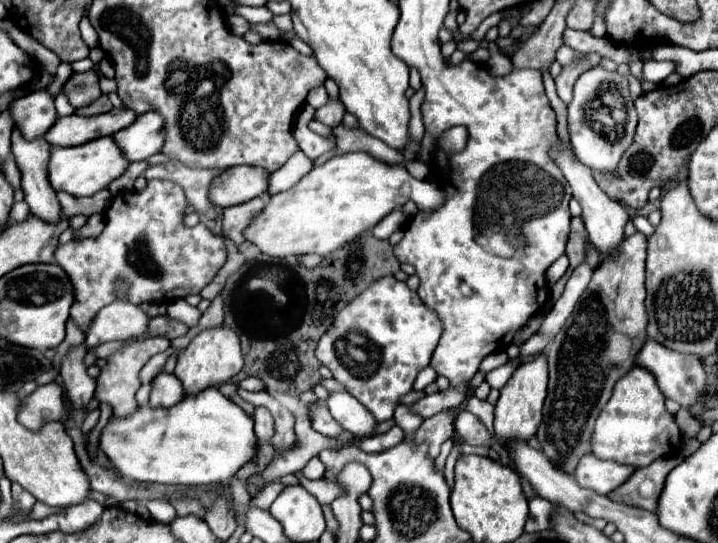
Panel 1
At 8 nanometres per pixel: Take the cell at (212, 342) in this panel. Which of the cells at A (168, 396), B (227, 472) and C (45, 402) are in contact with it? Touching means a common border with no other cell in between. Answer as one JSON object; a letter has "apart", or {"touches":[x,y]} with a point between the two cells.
{"A":{"touches":[181,383]},"B":{"touches":[201,391]},"C":"apart"}

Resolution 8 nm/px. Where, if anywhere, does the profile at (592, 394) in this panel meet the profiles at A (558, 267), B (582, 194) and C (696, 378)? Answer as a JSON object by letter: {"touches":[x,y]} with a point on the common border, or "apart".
{"A":"apart","B":{"touches":[616,250]},"C":{"touches":[638,352]}}

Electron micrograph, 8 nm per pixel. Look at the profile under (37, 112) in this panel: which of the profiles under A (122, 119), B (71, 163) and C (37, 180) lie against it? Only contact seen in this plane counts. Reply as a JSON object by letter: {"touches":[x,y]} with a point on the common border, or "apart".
{"A":{"touches":[51,125]},"B":"apart","C":{"touches":[25,137]}}

